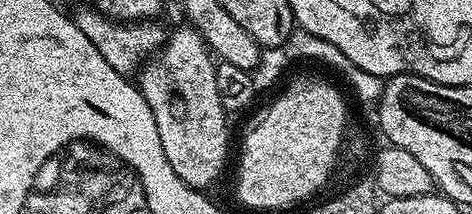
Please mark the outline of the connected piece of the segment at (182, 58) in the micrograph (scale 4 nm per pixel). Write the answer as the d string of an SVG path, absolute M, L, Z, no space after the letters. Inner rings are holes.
M183 26L173 35L171 32L159 54L139 68L138 86L156 118L158 137L162 137L170 169L186 185L208 189L228 159L229 116L218 97L218 84L214 81L216 63L207 41L195 27Z

